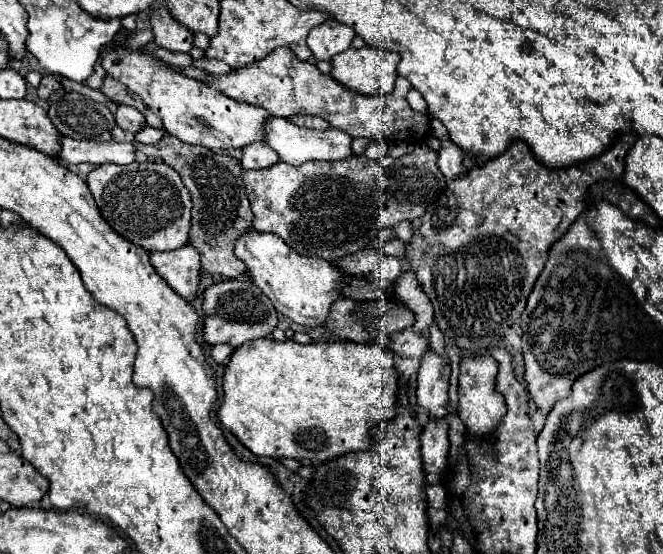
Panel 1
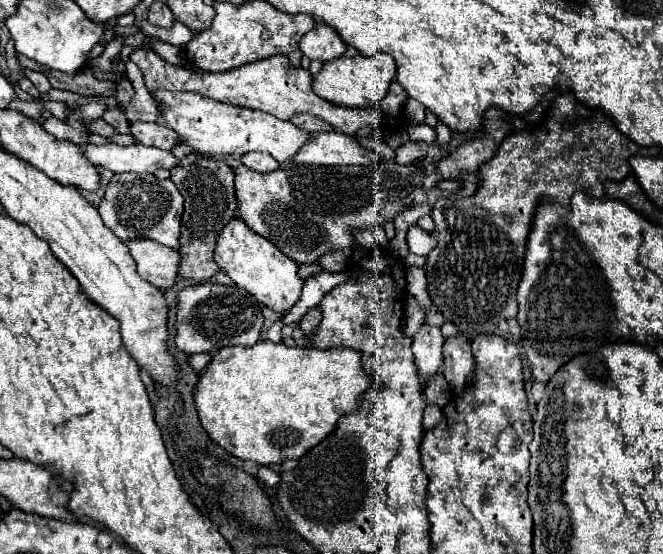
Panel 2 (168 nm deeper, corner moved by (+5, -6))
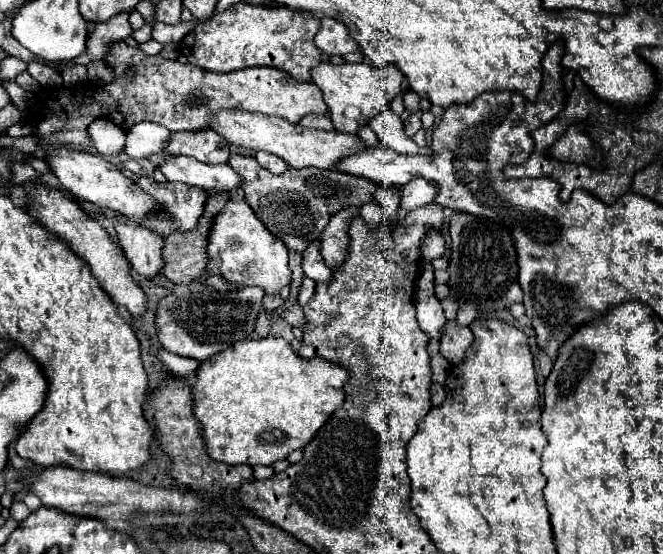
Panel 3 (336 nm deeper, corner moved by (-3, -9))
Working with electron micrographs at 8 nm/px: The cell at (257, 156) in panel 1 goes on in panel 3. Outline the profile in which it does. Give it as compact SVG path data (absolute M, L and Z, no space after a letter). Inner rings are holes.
M258 151L258 153L256 153L256 159L258 159L258 163L260 163L264 169L272 171L274 175L280 175L280 173L284 173L284 171L288 169L288 165L286 165L284 159L280 159L280 157L276 157L276 155L270 155L270 153L266 153L266 151Z

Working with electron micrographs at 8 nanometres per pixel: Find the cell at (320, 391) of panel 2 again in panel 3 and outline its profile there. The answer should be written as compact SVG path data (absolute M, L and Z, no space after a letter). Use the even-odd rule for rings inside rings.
M268 335L264 339L238 341L230 349L216 353L214 357L202 361L196 371L196 383L192 387L194 397L194 417L200 423L206 453L228 465L272 465L294 449L304 449L306 441L328 421L330 413L342 405L342 385L348 373L342 365L330 365L330 361L314 359L302 361L290 343L282 337Z

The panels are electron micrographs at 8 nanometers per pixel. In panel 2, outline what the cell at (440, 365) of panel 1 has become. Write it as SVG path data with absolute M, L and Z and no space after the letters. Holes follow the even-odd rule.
M422 324L420 330L414 334L412 352L414 352L418 374L422 376L422 384L426 384L428 378L436 376L444 366L444 354L442 354L444 342L446 340L442 338L438 326Z

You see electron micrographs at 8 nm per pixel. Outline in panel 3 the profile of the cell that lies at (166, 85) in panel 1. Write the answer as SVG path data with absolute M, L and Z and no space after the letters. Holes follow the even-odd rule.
M224 109L216 115L212 121L212 129L226 137L226 141L254 149L254 151L268 151L278 157L282 157L292 169L304 169L304 167L318 167L318 169L334 169L338 161L344 157L350 157L352 153L360 153L362 149L368 149L368 145L358 137L350 133L340 131L322 131L322 129L304 129L298 123L288 123L286 119L274 117L274 115L260 115L260 113L246 113L238 109Z

